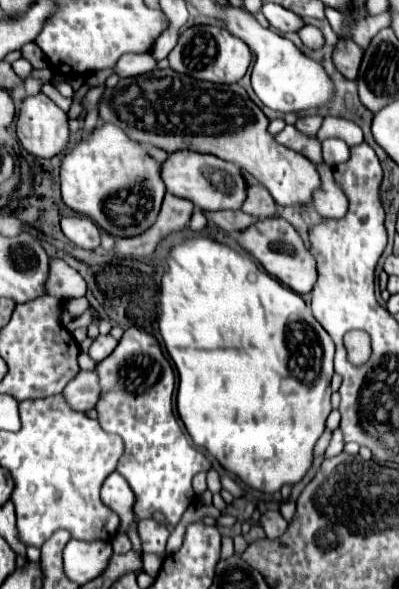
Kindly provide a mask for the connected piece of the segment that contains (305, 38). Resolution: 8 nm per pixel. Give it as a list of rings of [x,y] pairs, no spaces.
[[[312,25],[302,27],[302,29],[298,31],[298,35],[300,35],[300,41],[302,41],[308,49],[320,49],[320,47],[324,45],[322,33],[320,33],[316,27],[312,27]]]

